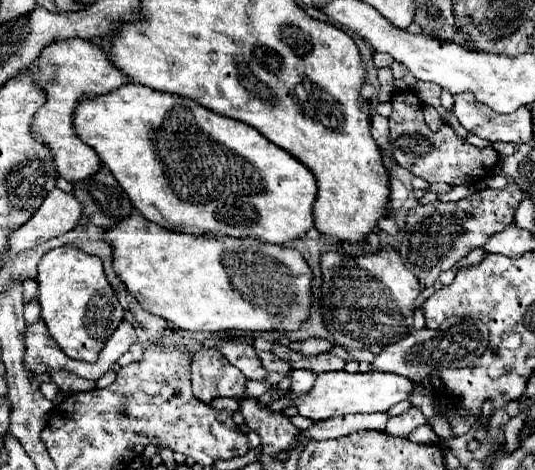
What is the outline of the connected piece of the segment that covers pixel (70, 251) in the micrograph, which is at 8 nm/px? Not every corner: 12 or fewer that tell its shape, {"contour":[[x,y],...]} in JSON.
{"contour":[[55,247],[37,301],[71,359],[95,361],[123,319],[101,259]]}

